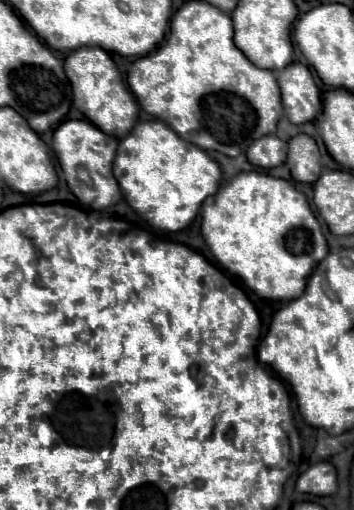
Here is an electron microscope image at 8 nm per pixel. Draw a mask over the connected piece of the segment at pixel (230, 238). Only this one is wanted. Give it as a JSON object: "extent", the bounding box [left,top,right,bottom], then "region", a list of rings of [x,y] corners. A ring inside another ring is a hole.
{"extent":[202,172,328,300],"region":[[[240,172],[232,180],[220,186],[214,196],[202,202],[202,236],[212,250],[214,258],[234,276],[240,276],[250,290],[260,298],[268,300],[294,300],[302,296],[306,288],[306,278],[312,268],[324,260],[328,254],[326,238],[320,232],[320,222],[310,210],[310,204],[302,192],[298,192],[290,182],[262,174],[262,172]]]}

